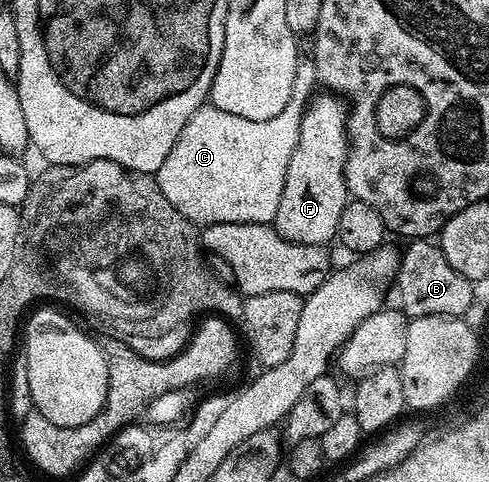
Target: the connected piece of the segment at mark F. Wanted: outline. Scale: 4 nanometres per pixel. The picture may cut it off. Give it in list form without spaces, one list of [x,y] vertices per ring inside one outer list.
[[[312,95],[311,99],[307,101],[307,109],[303,111],[301,134],[297,138],[293,158],[289,158],[289,170],[285,174],[285,186],[281,190],[281,206],[277,206],[273,227],[282,236],[289,238],[289,242],[327,246],[330,245],[330,240],[332,243],[337,237],[337,221],[341,219],[341,210],[345,210],[349,199],[346,178],[349,151],[349,133],[347,131],[349,108],[338,95],[319,95]]]

